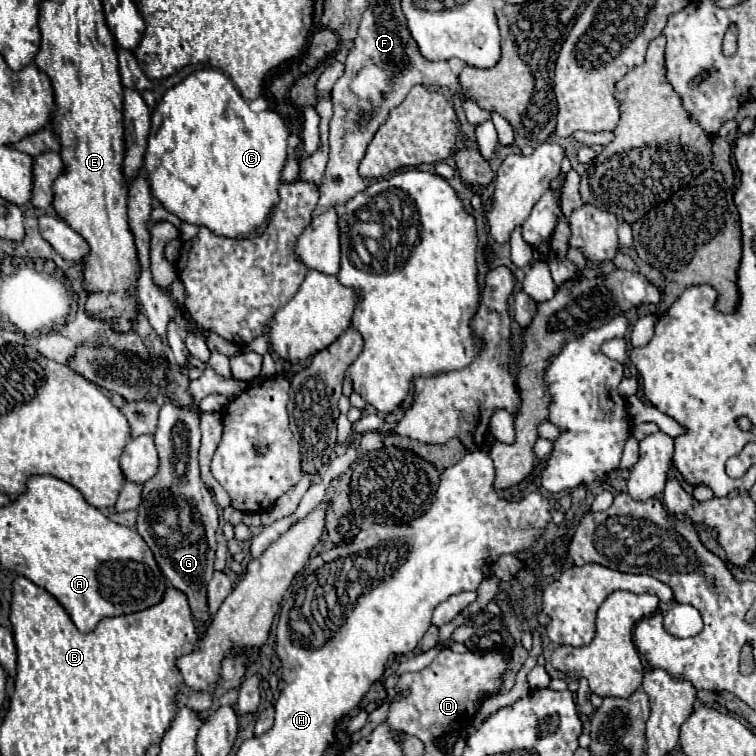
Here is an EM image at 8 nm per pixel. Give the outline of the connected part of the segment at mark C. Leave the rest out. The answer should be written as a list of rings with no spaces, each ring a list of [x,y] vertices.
[[[219,70],[193,72],[185,82],[167,90],[153,112],[145,154],[145,168],[151,174],[151,190],[163,206],[183,222],[207,226],[211,232],[235,240],[249,238],[265,226],[273,206],[277,204],[281,170],[289,156],[287,138],[287,122],[273,110],[253,112],[227,74]]]

